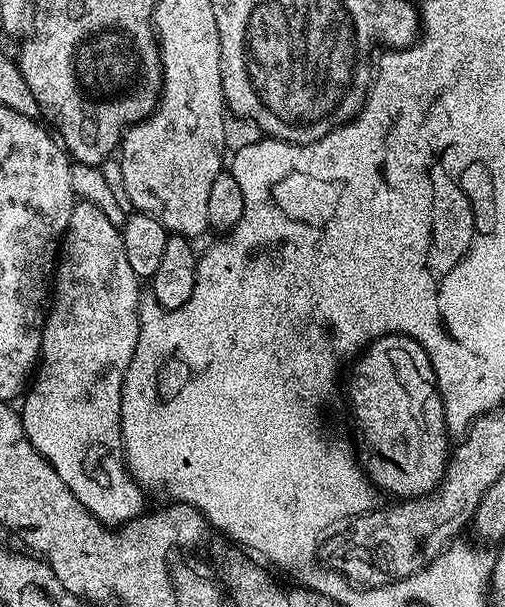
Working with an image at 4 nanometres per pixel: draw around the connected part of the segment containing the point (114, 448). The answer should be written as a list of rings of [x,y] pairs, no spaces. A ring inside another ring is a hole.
[[[77,200],[72,206],[70,223],[64,232],[62,242],[63,256],[59,258],[58,268],[54,273],[54,300],[47,310],[44,318],[44,334],[40,344],[40,359],[38,368],[31,378],[30,384],[26,389],[26,396],[23,398],[24,409],[19,410],[20,421],[24,425],[24,435],[28,441],[37,449],[41,455],[52,464],[56,472],[57,482],[69,489],[71,496],[80,506],[86,507],[95,515],[103,525],[109,527],[119,527],[126,521],[133,521],[134,518],[145,512],[144,493],[139,481],[128,472],[128,467],[124,459],[124,440],[120,434],[120,404],[122,403],[122,383],[126,375],[126,367],[130,367],[130,359],[138,347],[138,335],[140,334],[140,299],[142,296],[141,278],[134,275],[130,263],[126,260],[126,247],[122,247],[121,227],[115,226],[94,205],[92,202]]]

